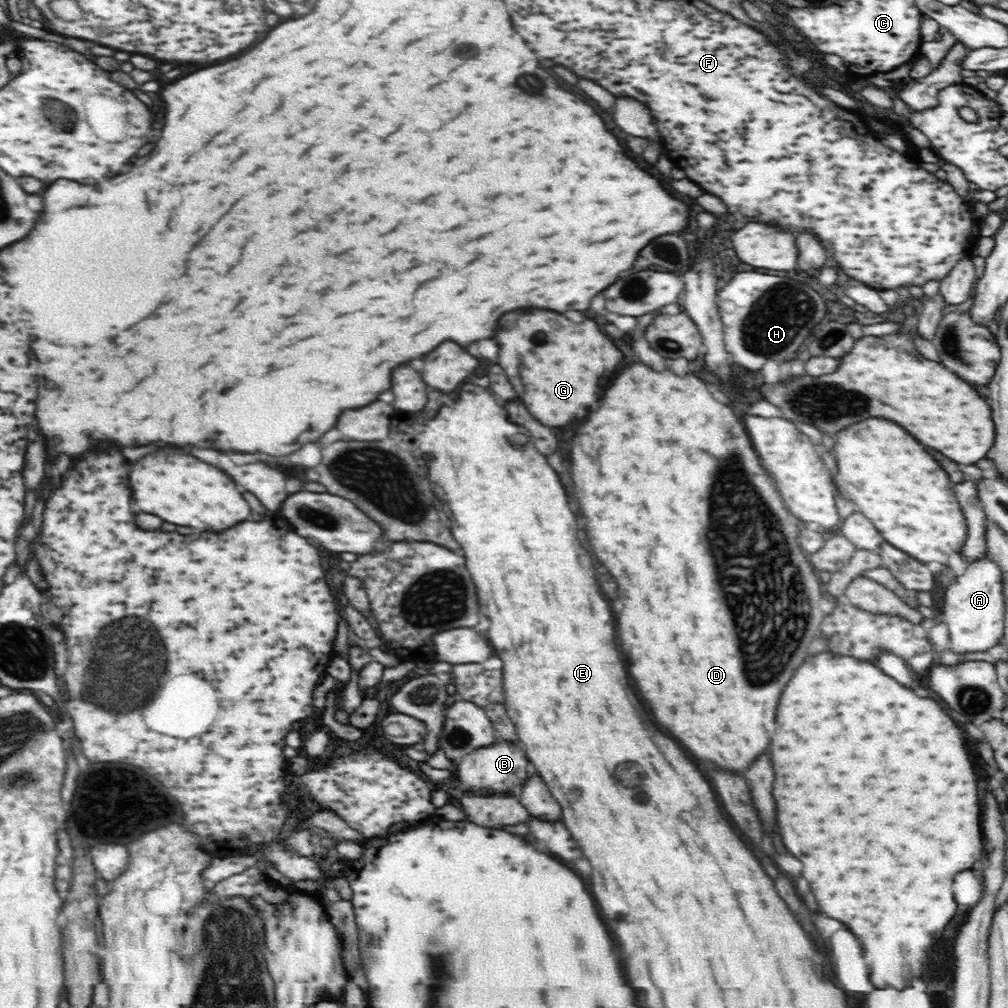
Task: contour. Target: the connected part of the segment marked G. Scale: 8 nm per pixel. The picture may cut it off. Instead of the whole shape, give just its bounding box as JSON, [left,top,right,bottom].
[498,310,624,428]

